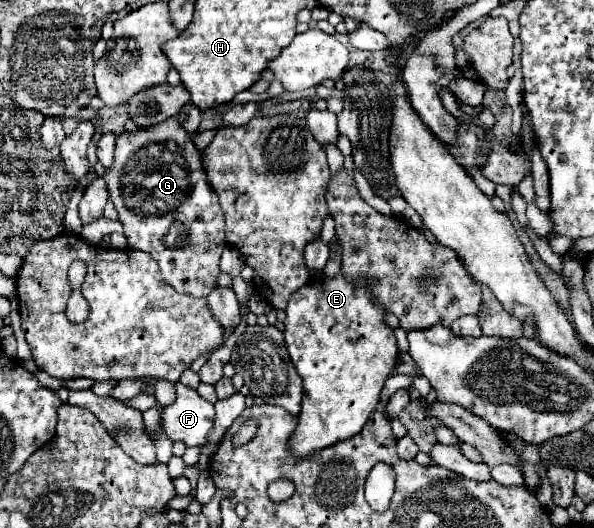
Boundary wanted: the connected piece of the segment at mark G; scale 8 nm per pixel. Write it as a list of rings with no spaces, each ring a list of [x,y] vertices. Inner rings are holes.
[[[171,117],[145,131],[119,133],[113,165],[103,179],[123,223],[127,245],[153,255],[163,279],[175,291],[207,297],[219,275],[225,217],[213,187],[207,183],[201,155],[179,121]]]

